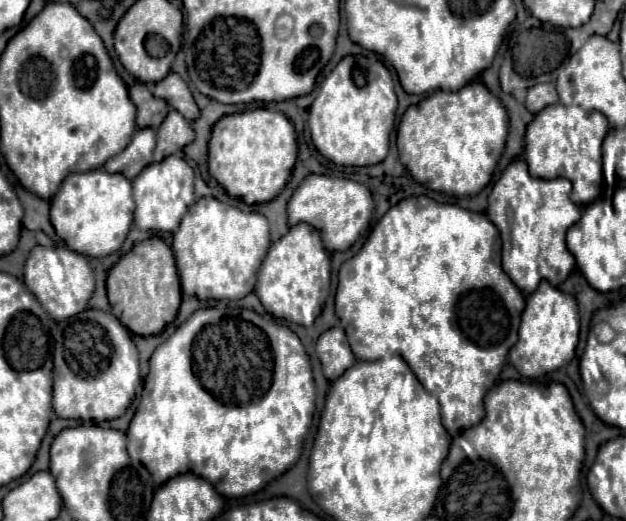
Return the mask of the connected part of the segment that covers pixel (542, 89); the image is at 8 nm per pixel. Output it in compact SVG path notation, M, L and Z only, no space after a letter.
M538 83L538 85L534 85L534 87L528 89L526 109L530 113L538 113L544 107L554 105L554 103L558 103L558 93L556 93L554 83Z

